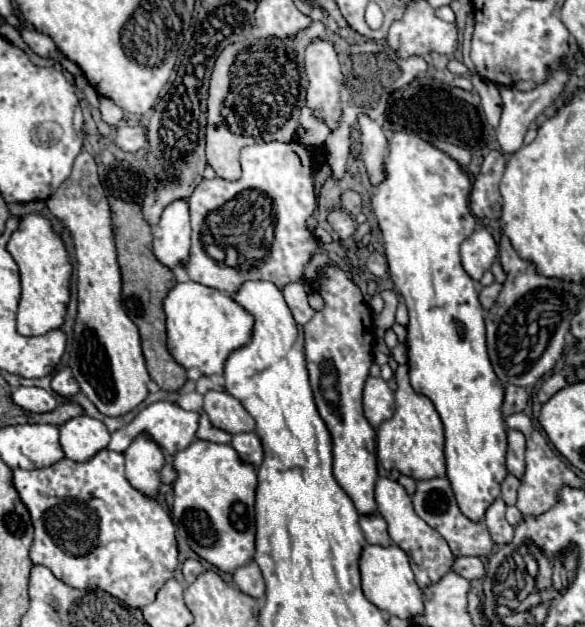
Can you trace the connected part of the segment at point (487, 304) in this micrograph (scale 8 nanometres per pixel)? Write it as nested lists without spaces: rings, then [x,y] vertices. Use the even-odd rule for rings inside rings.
[[[492,283],[492,285],[480,289],[480,303],[484,309],[492,309],[492,305],[496,303],[496,297],[500,295],[500,289],[502,289],[500,283]]]

